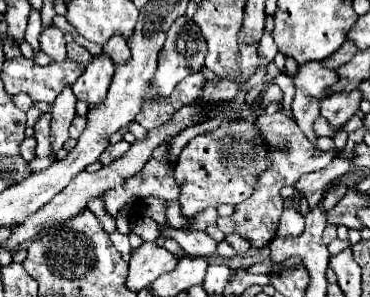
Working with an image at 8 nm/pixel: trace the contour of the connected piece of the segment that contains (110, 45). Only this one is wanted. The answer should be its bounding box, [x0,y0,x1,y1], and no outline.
[103,34,129,64]

